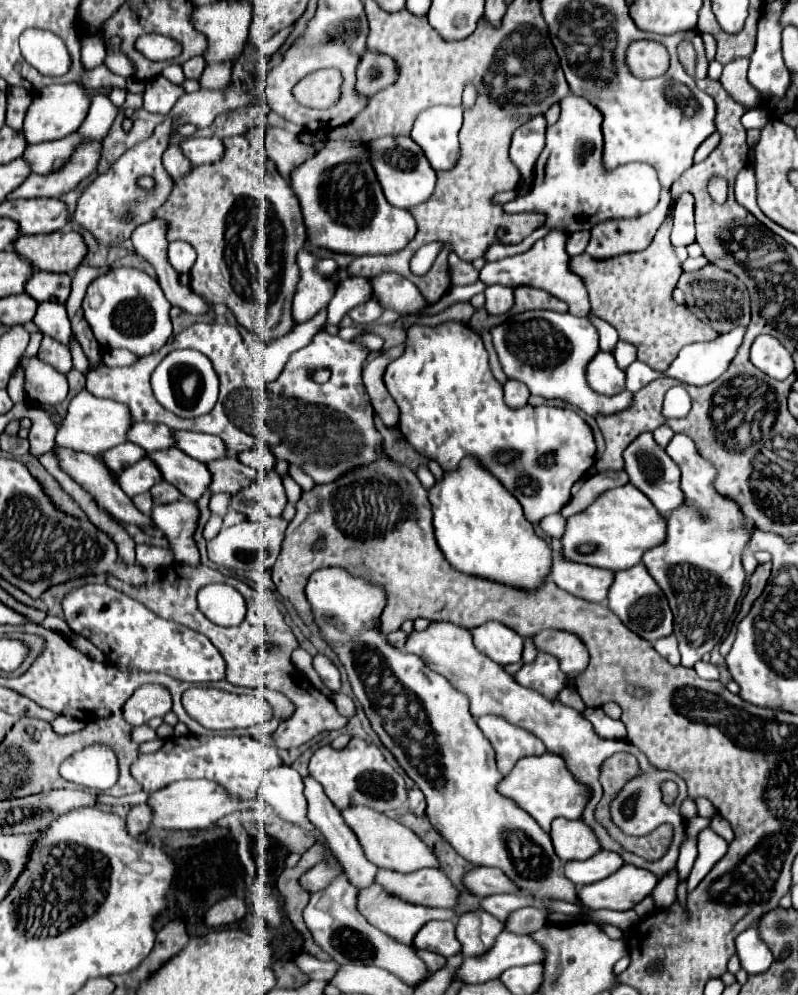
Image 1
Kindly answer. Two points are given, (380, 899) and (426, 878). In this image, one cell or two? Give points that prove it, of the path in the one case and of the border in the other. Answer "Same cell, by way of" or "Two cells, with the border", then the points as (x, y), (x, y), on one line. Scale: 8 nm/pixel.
Two cells, with the border (376, 882), (380, 883), (388, 892), (401, 897), (401, 899), (409, 903), (454, 910)

